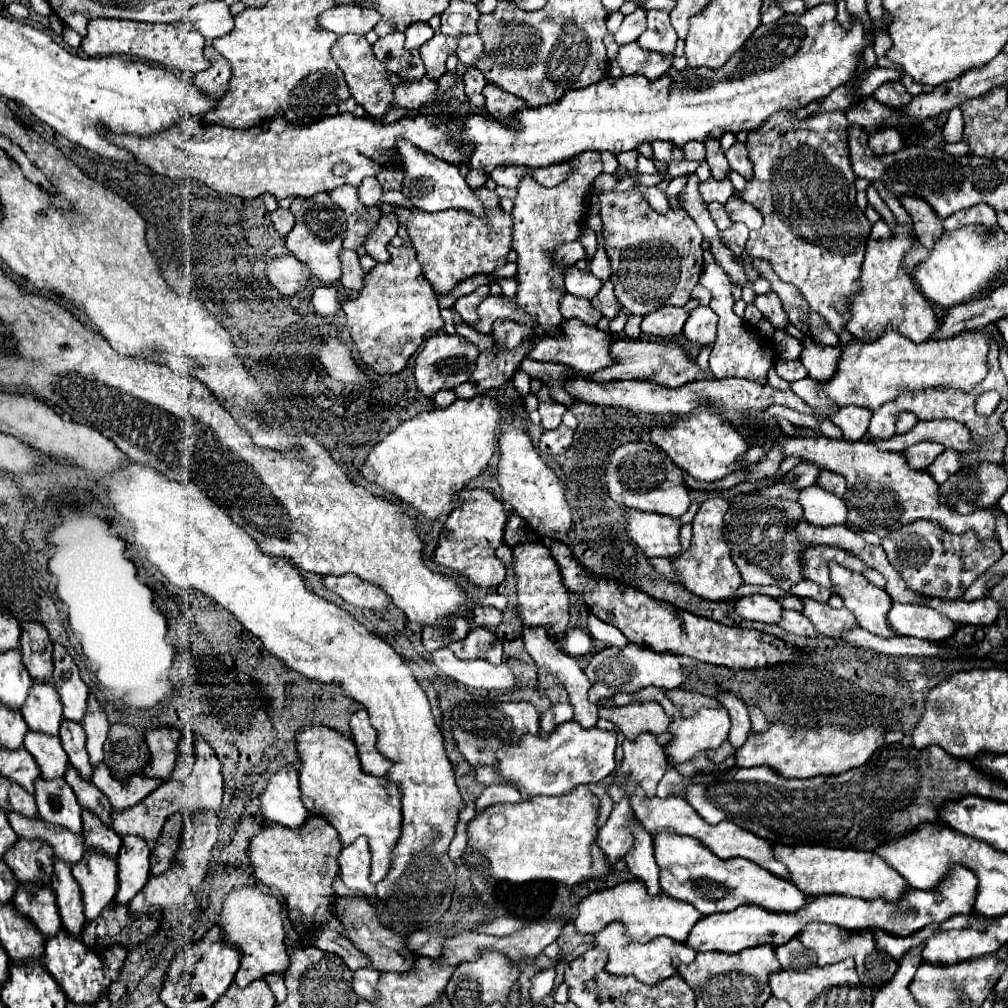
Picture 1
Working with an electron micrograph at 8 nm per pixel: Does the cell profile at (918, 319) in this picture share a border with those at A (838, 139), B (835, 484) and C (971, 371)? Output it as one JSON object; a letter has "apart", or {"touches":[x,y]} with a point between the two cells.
{"A":{"touches":[859,278]},"B":"apart","C":{"touches":[897,332]}}

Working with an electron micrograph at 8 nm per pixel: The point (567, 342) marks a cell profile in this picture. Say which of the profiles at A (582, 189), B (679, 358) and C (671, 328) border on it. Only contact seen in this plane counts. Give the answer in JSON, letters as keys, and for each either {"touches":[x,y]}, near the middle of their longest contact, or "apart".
{"A":{"touches":[554,335]},"B":{"touches":[611,356]},"C":"apart"}

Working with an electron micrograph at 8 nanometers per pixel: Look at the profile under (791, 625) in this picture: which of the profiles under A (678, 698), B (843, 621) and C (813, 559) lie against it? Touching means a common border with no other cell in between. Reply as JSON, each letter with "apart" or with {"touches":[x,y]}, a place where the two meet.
{"A":"apart","B":{"touches":[810,621]},"C":"apart"}

